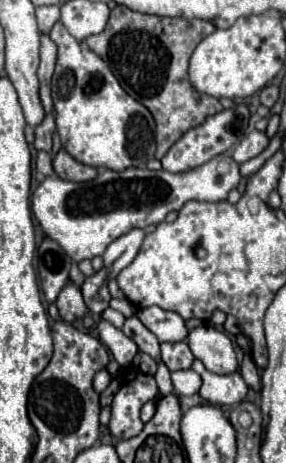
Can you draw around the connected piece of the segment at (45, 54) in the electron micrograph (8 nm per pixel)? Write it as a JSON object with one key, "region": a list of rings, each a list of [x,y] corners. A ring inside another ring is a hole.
{"region":[[[41,34],[41,64],[37,70],[39,82],[41,82],[41,100],[43,100],[43,108],[45,112],[53,110],[53,102],[51,102],[51,76],[57,64],[57,46],[55,42],[49,38],[49,34]]]}

